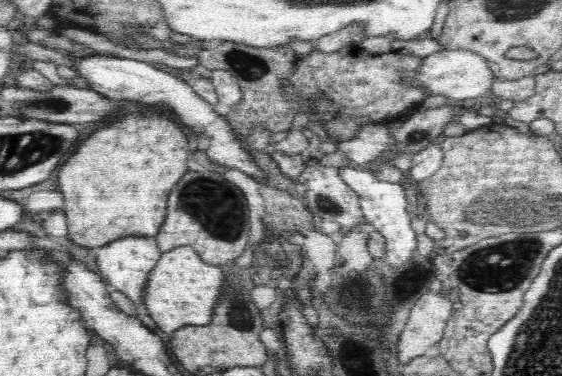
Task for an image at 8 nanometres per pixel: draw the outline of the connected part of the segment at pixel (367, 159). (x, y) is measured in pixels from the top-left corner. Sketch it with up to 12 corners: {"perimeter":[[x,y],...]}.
{"perimeter":[[369,124],[338,143],[346,159],[369,166],[395,147],[389,124]]}

